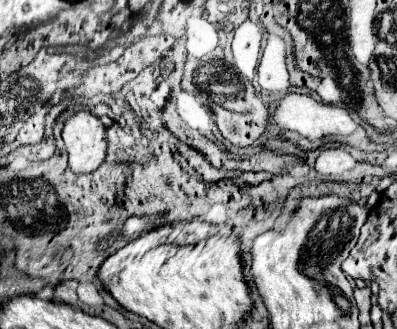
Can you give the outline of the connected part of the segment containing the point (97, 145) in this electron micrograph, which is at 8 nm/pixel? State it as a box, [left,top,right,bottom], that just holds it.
[62,112,106,172]

